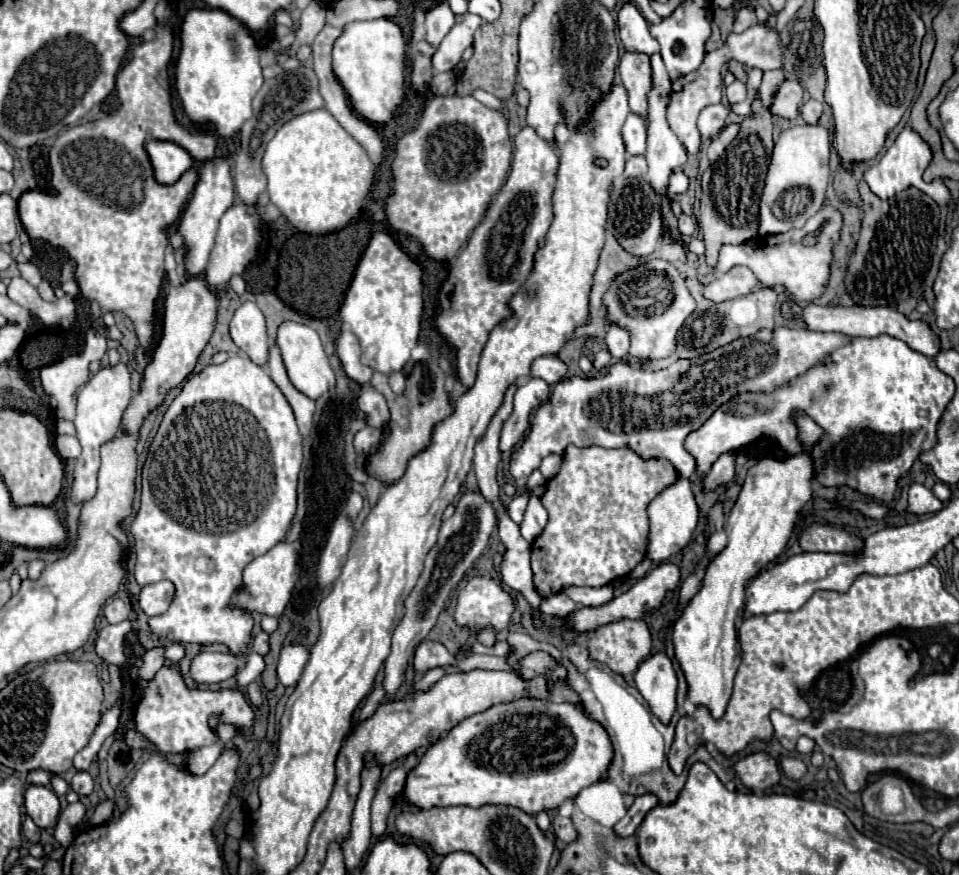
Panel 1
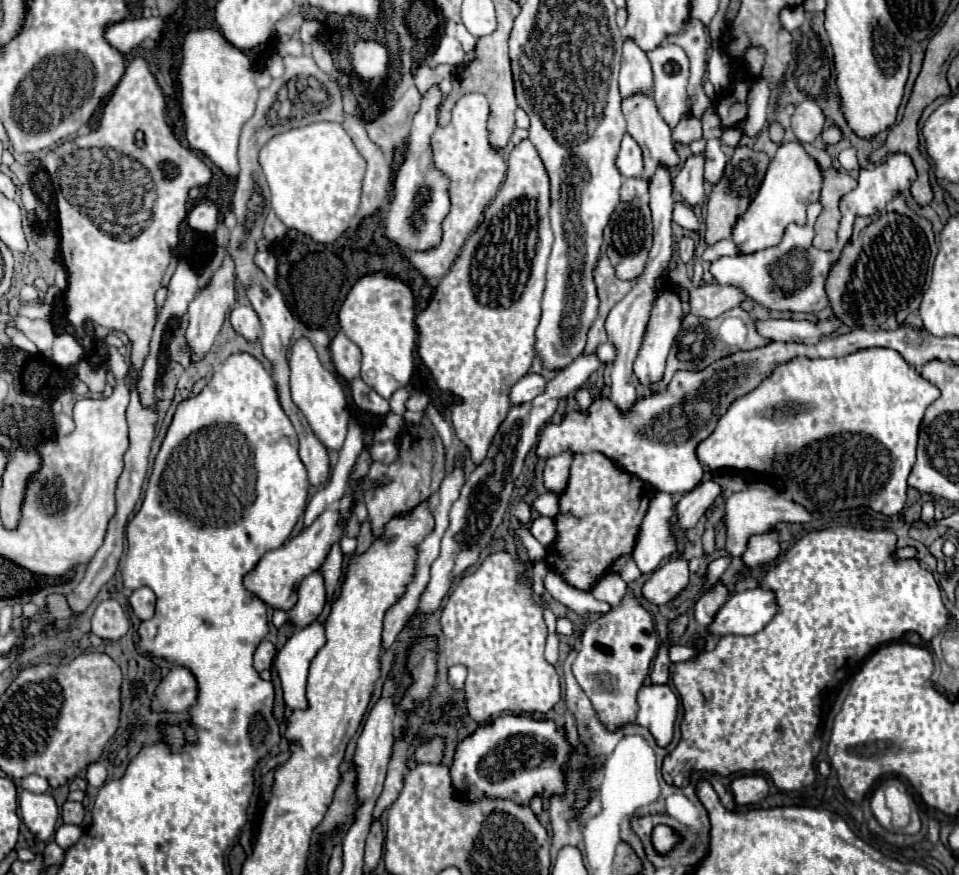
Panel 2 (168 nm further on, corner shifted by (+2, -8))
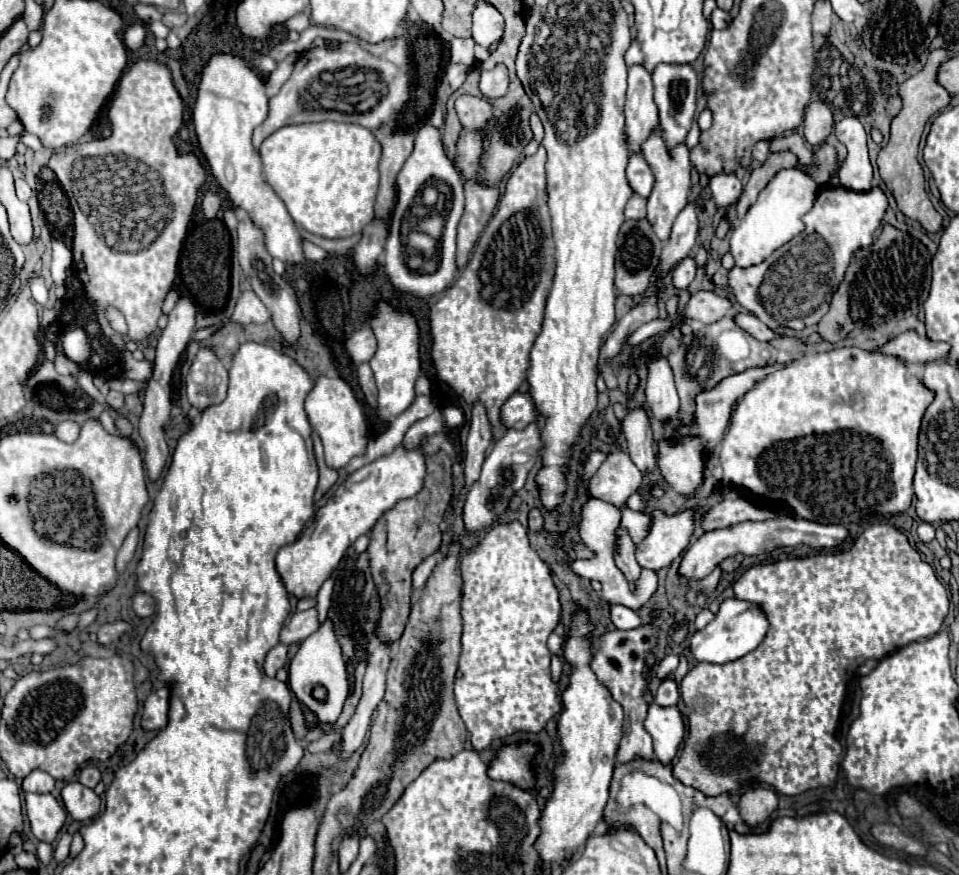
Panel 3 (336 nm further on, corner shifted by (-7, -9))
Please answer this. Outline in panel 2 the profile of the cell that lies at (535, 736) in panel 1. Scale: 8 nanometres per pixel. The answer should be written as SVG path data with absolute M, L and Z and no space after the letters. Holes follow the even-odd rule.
M498 716L492 722L478 726L478 730L464 738L450 766L452 782L468 800L482 796L508 798L516 804L528 804L534 794L548 790L550 794L564 794L562 768L570 754L564 740L564 728L556 728L552 720L534 720L532 716Z

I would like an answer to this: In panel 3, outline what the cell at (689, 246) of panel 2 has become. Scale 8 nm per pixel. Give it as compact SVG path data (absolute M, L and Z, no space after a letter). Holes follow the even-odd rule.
M693 257L683 259L683 261L677 265L675 273L673 273L673 285L675 285L677 289L687 289L687 287L691 285L691 281L695 279L695 271L697 271L695 259L693 259Z

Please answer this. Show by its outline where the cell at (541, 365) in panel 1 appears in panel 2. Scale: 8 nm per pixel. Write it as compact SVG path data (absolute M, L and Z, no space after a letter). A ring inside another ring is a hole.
M526 374L524 378L520 378L512 390L510 390L510 404L512 406L520 406L522 402L530 402L534 400L538 394L544 392L546 380L540 374Z

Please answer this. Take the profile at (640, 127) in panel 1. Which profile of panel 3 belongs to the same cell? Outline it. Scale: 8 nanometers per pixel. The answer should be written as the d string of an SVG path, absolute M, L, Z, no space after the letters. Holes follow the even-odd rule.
M633 151L629 155L629 165L627 165L627 181L633 187L635 193L649 197L651 187L653 187L653 173L647 161L643 159L641 151Z

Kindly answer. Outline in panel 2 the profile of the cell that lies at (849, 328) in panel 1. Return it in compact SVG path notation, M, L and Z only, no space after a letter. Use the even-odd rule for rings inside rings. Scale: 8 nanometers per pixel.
M836 316L824 322L808 322L808 320L754 320L754 326L760 336L772 342L800 342L800 344L814 344L820 338L826 338L830 332L838 328L840 320Z

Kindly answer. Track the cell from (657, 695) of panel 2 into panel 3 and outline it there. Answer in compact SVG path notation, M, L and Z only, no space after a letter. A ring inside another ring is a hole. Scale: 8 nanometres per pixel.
M651 703L649 715L645 719L645 729L653 737L655 757L661 763L671 763L685 735L685 723L679 707L661 707L657 703Z

